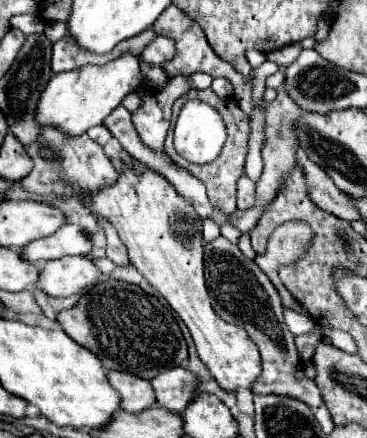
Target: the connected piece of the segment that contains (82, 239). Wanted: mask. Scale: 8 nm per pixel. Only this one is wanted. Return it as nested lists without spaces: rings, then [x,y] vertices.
[[[63,226],[59,232],[33,240],[25,248],[21,248],[23,260],[37,264],[65,256],[83,256],[91,250],[91,240],[79,226]]]

